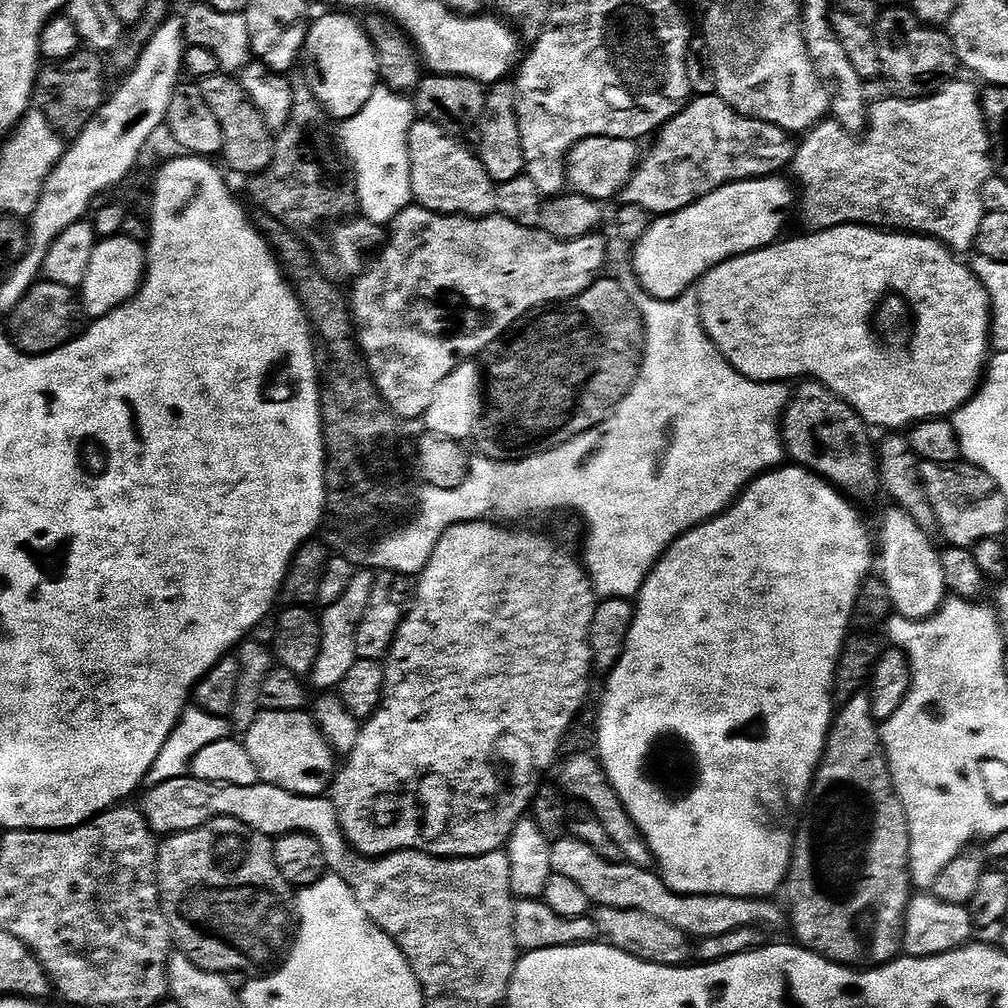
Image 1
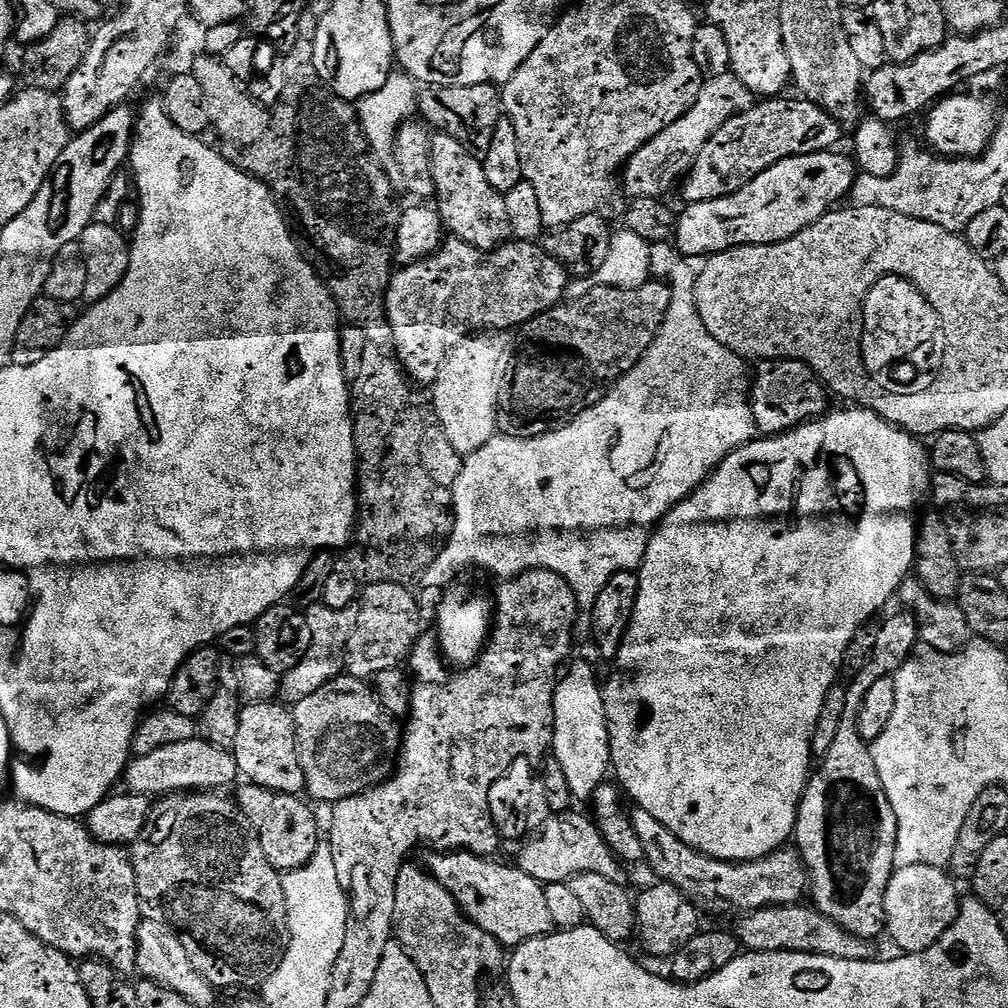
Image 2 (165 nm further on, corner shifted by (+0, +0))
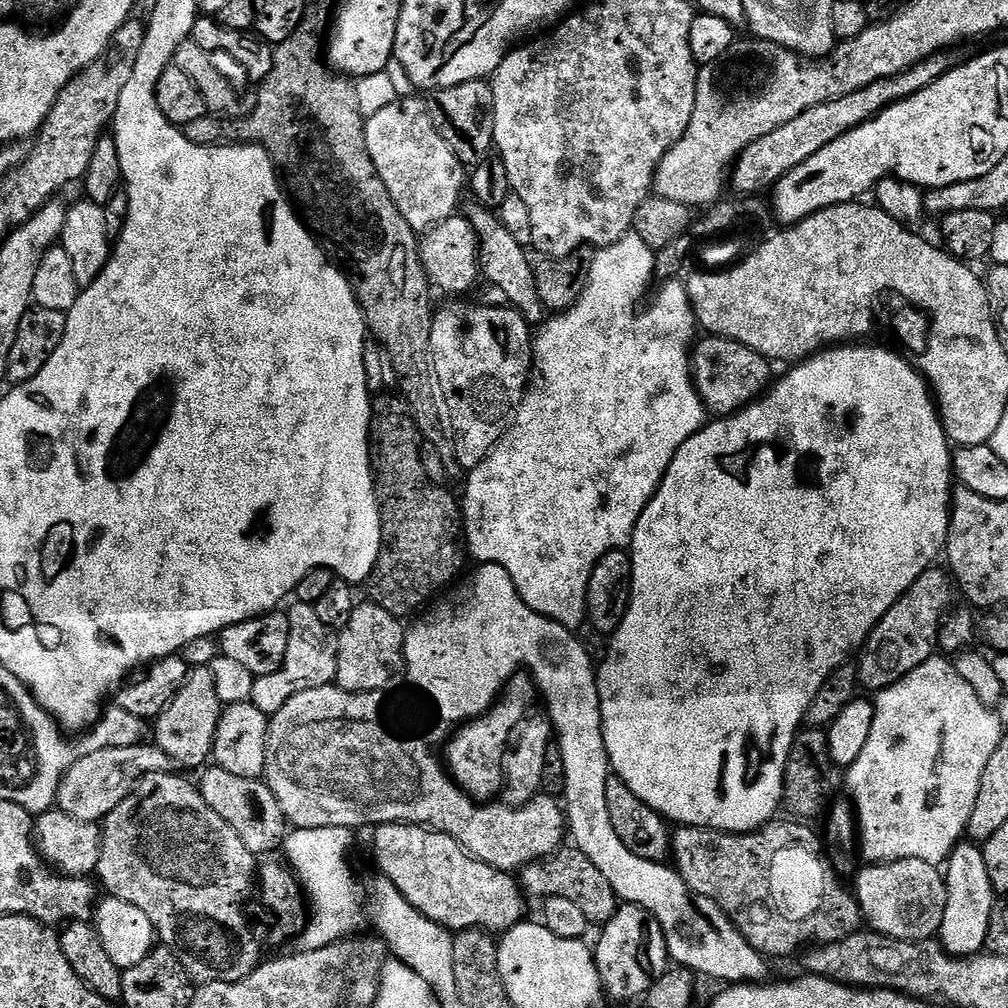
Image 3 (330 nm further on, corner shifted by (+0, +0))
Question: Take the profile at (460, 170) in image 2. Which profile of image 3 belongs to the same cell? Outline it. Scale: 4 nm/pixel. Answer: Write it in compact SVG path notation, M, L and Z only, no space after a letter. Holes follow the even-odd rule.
M475 202L469 204L466 219L470 222L470 226L474 226L476 236L480 240L480 269L483 279L485 281L488 279L508 299L505 301L524 315L529 325L543 324L546 319L546 309L538 298L536 269L533 261L528 261L529 249L510 235L510 230L502 226L499 215L493 209L485 208L483 204Z

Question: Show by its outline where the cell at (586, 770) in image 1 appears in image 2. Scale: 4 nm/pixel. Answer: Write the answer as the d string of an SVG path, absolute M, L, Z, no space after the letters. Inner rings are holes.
M645 812L639 813L634 829L644 844L643 863L648 863L649 870L660 879L657 881L684 893L684 899L699 911L701 908L716 916L724 916L727 912L743 914L763 908L780 908L783 904L800 904L803 896L805 899L809 887L808 873L804 870L800 853L795 850L771 852L769 856L743 862L714 860L683 844L662 826L662 822L650 818Z

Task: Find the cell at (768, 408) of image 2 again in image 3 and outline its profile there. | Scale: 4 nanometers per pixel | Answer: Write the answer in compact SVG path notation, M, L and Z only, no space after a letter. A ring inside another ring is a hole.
M708 334L703 338L695 341L692 350L692 379L696 382L701 402L713 417L733 416L735 412L739 412L741 408L745 408L768 391L774 380L774 375L772 376L773 365L762 354L750 350L750 346L742 346L725 336Z

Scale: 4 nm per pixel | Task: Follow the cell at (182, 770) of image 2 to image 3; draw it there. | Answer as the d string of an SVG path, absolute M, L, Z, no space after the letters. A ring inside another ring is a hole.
M152 742L95 751L74 762L64 773L57 790L56 804L59 811L69 812L82 822L94 824L110 815L144 777L155 772L172 772L173 768L173 760Z

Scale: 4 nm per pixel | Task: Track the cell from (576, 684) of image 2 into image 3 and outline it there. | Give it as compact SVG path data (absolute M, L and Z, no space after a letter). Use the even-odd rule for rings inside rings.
M480 564L477 569L477 572L474 573L473 576L465 582L465 584L457 583L455 587L453 587L451 591L443 597L445 600L442 601L441 604L433 603L431 607L429 607L427 611L419 617L421 620L418 621L413 628L411 625L411 627L407 629L404 638L404 657L406 658L406 666L408 667L407 679L410 681L410 684L413 684L416 688L421 688L421 690L424 691L430 699L432 699L433 706L440 711L439 719L441 721L453 722L452 720L460 720L456 722L467 722L475 720L476 717L484 715L484 713L496 703L498 699L498 684L496 688L496 676L505 675L504 677L507 677L509 675L508 659L513 656L513 658L520 663L520 666L527 669L527 671L534 677L539 691L542 693L543 699L544 696L548 699L549 710L547 709L547 711L550 713L554 736L560 745L562 758L564 759L564 790L562 793L562 800L566 805L566 819L568 821L568 832L570 833L571 843L579 852L586 854L586 858L590 858L590 862L594 862L594 866L598 866L598 870L602 870L602 875L606 877L606 882L610 882L610 886L615 890L617 897L619 897L623 903L637 904L638 907L645 908L646 911L652 915L652 919L659 922L662 926L662 930L664 931L668 954L673 965L688 968L690 971L695 974L699 974L701 977L704 975L709 976L712 980L728 980L724 982L727 982L729 985L739 984L741 982L763 981L765 977L767 977L764 975L768 972L769 961L765 959L765 957L761 956L760 953L756 952L754 950L754 946L750 946L748 939L746 939L743 934L741 934L739 930L732 925L728 915L726 915L726 913L724 913L713 900L706 898L702 894L698 894L694 890L690 890L690 886L686 886L686 882L681 878L675 867L669 866L664 862L655 864L646 858L638 858L638 854L630 854L630 850L626 850L626 845L622 843L622 838L618 838L618 834L614 834L614 822L610 822L610 809L606 806L606 782L610 775L610 765L608 762L608 751L604 745L604 735L602 734L602 710L600 709L600 695L598 694L598 686L596 685L596 673L598 668L594 663L593 653L589 652L588 649L585 648L583 640L580 639L579 635L577 635L573 629L562 626L558 622L554 622L550 618L546 618L542 614L538 614L534 610L530 610L530 606L526 606L526 602L522 602L522 598L514 586L514 582L510 578L510 574L506 574L506 570L502 570L502 566L498 566L497 564Z

